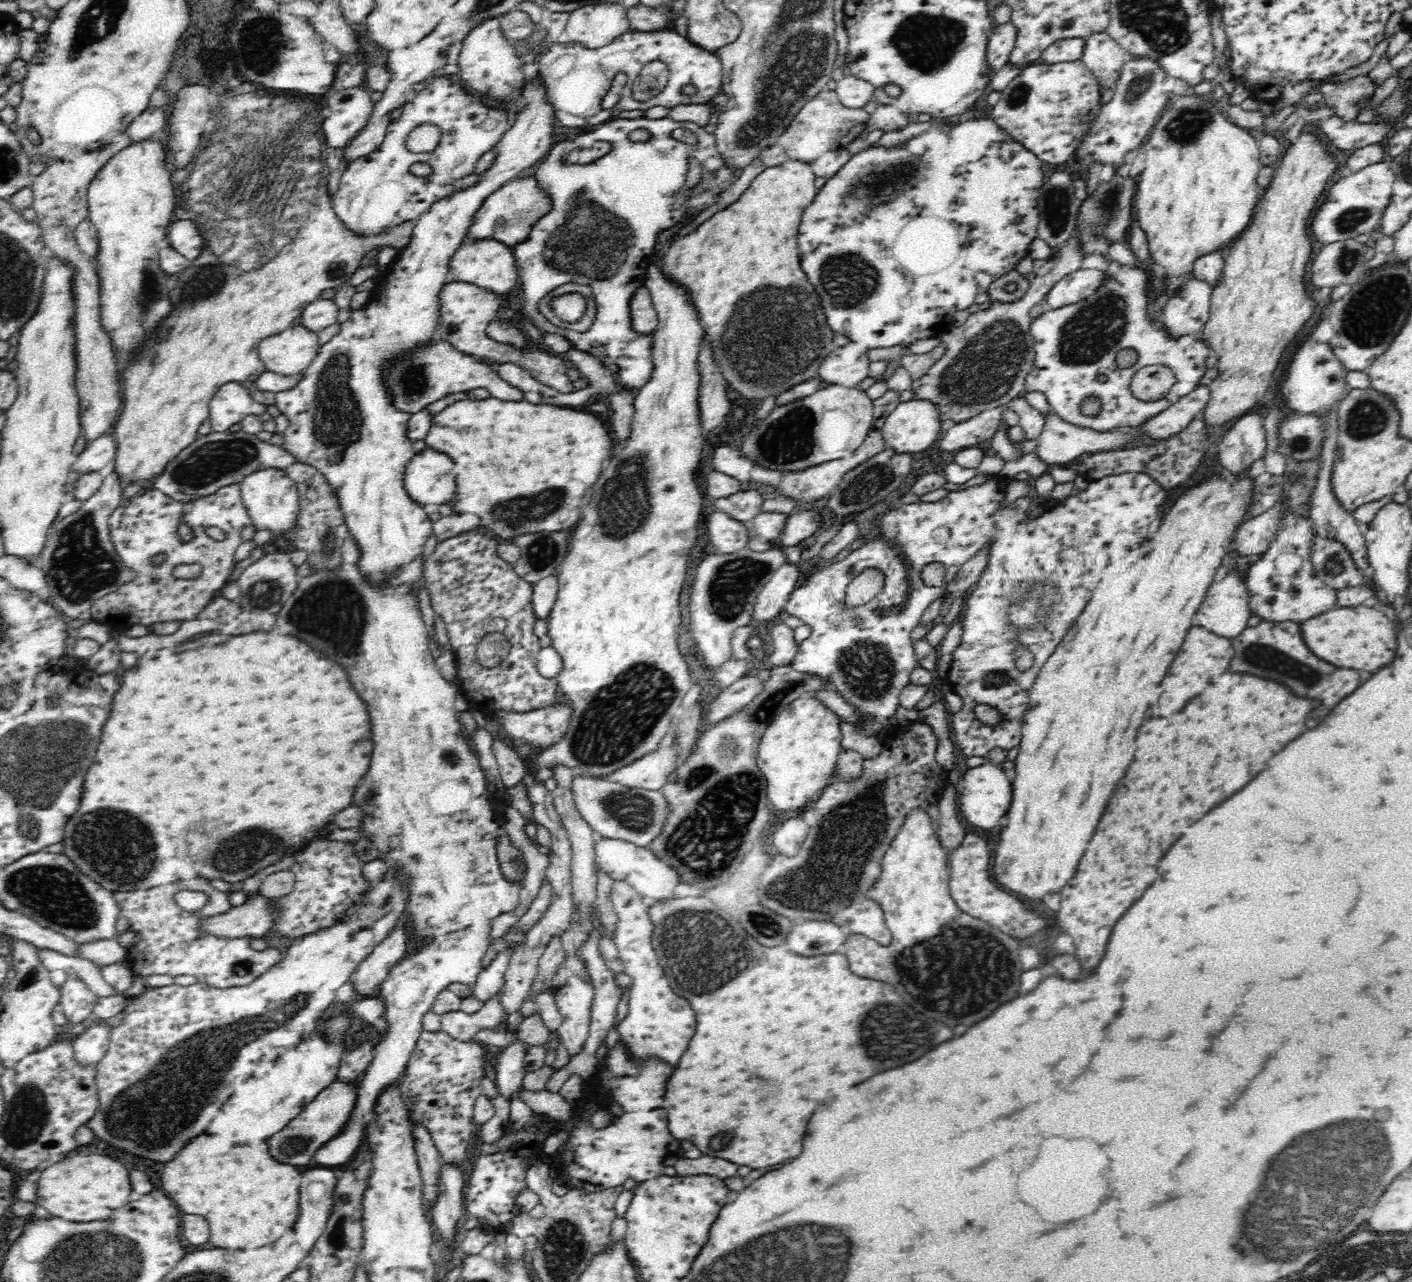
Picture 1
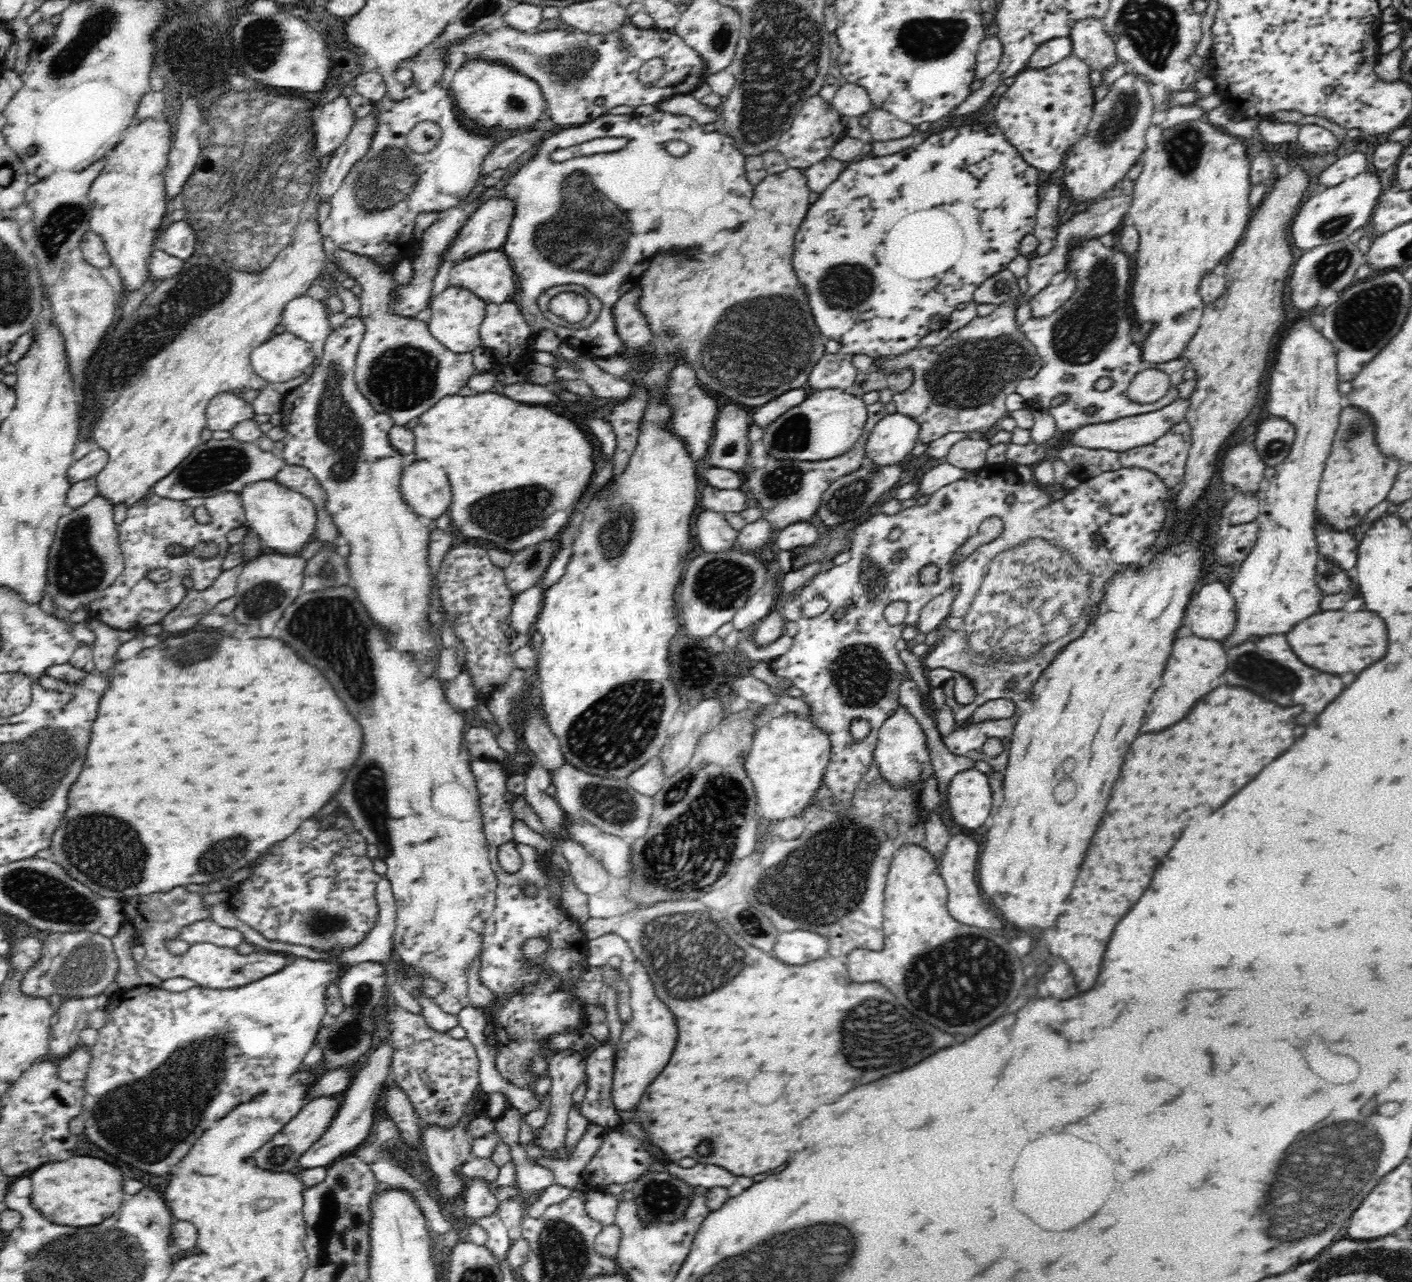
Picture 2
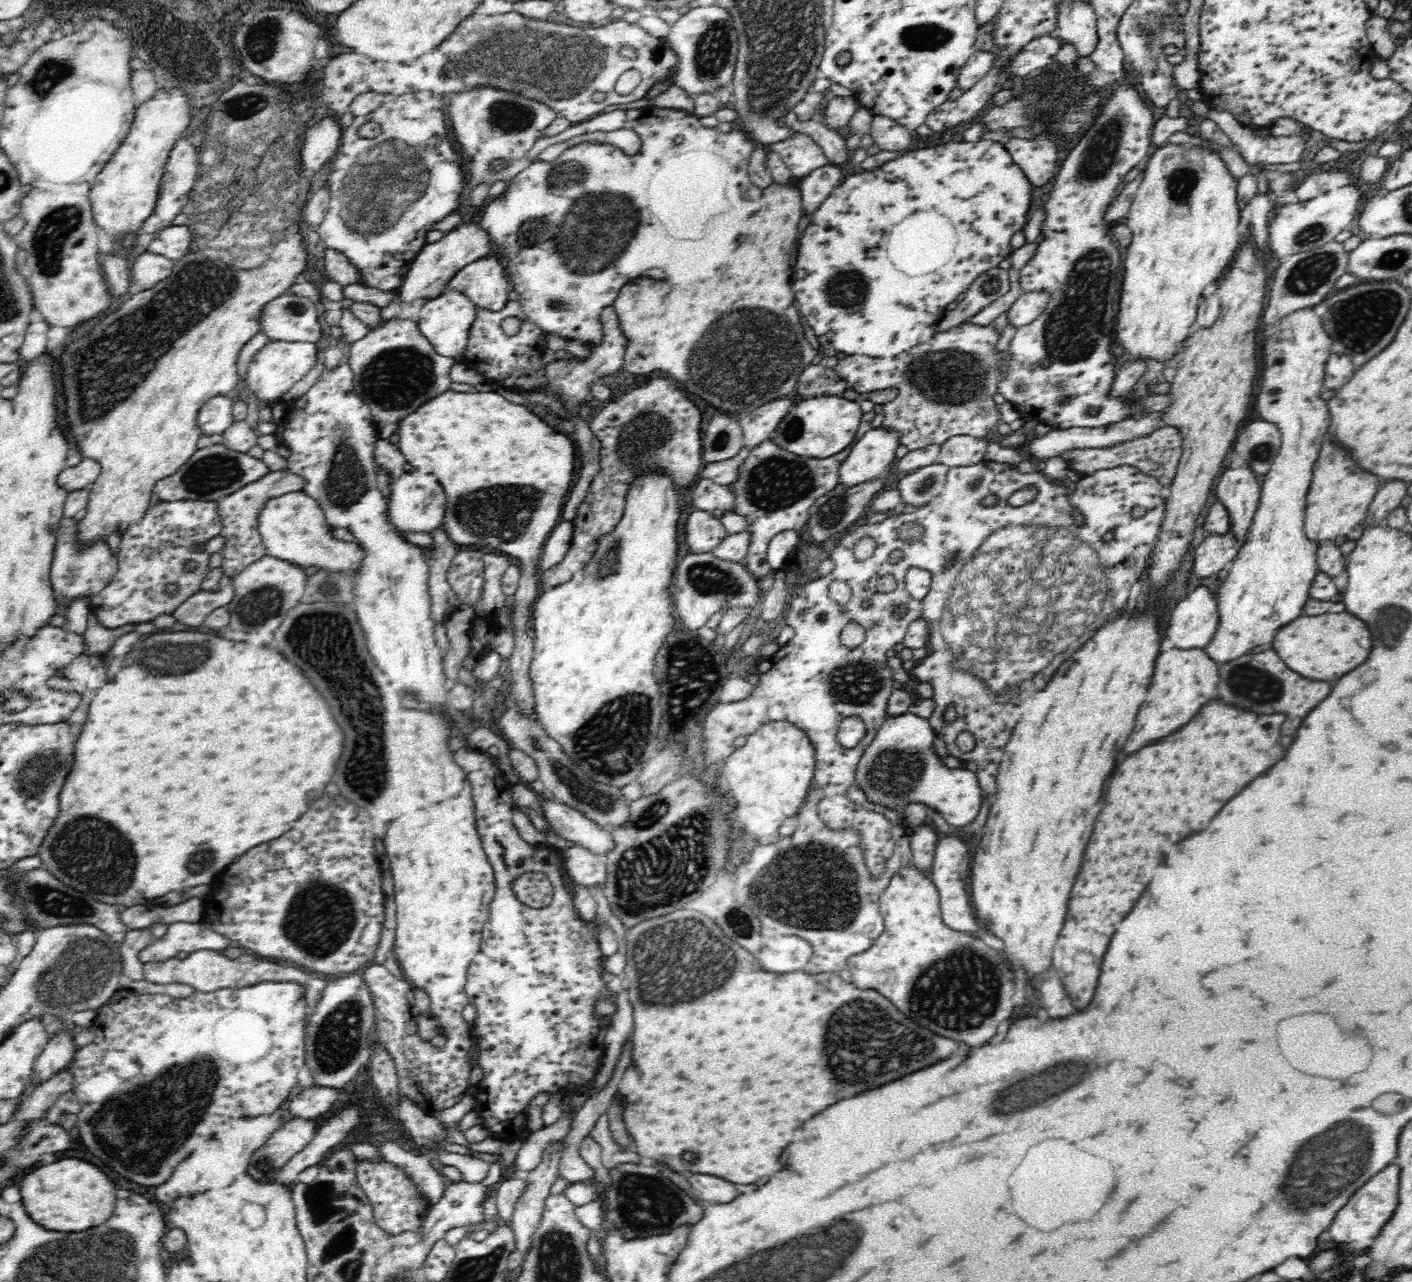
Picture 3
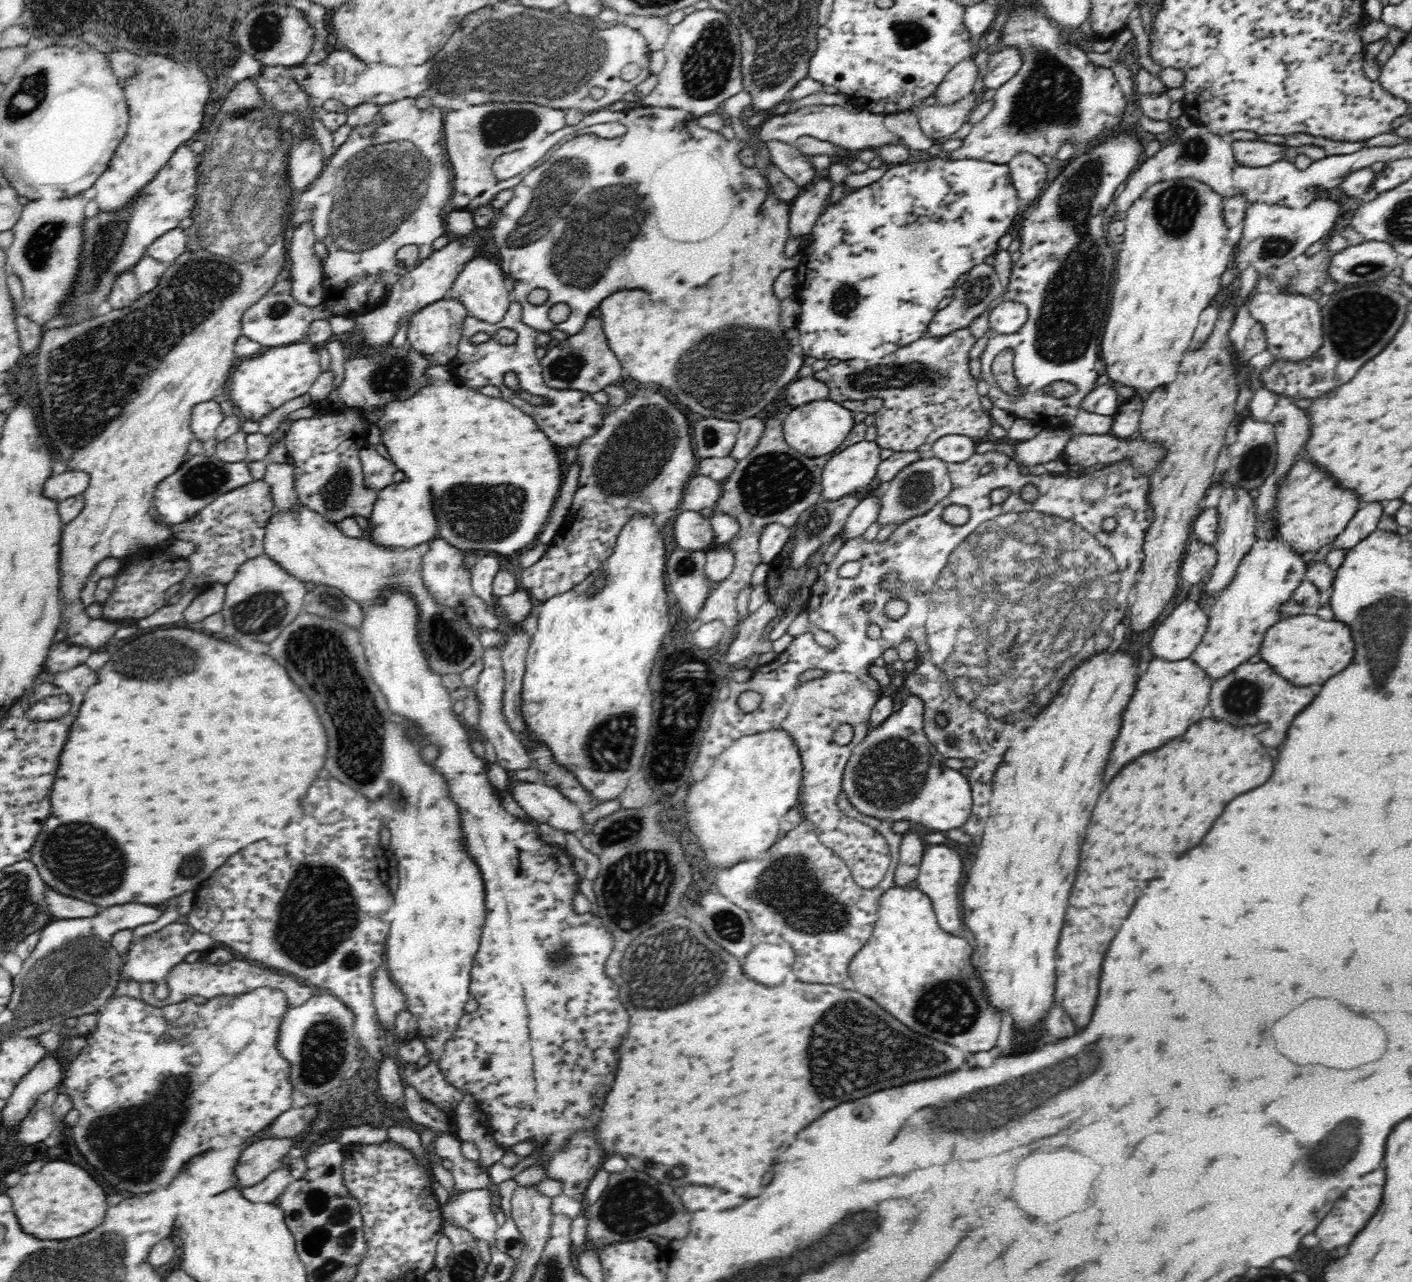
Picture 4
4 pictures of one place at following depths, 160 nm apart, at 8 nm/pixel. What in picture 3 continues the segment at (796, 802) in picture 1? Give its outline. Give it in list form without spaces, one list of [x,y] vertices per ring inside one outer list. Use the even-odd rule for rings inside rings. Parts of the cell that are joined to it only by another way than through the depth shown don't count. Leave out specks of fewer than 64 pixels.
[[[781,720],[761,726],[746,738],[743,746],[726,757],[722,780],[730,786],[734,798],[742,798],[742,820],[746,822],[748,834],[772,834],[784,827],[784,822],[795,817],[806,800],[809,791],[815,787],[816,746],[806,731],[794,723]]]

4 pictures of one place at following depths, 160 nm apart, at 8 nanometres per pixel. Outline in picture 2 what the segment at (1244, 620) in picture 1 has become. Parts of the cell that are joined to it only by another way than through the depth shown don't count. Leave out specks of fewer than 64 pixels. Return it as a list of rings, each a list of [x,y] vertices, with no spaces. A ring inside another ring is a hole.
[[[1214,582],[1210,586],[1202,584],[1191,600],[1194,602],[1190,602],[1186,610],[1190,614],[1184,626],[1190,626],[1192,634],[1223,642],[1235,634],[1238,605],[1224,582]]]

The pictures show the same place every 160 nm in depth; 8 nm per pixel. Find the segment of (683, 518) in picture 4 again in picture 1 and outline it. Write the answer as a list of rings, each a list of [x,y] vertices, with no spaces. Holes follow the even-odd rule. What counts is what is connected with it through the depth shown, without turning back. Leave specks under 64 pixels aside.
[[[715,510],[708,518],[707,530],[710,542],[719,554],[734,554],[750,544],[749,524],[734,520],[728,513]]]

